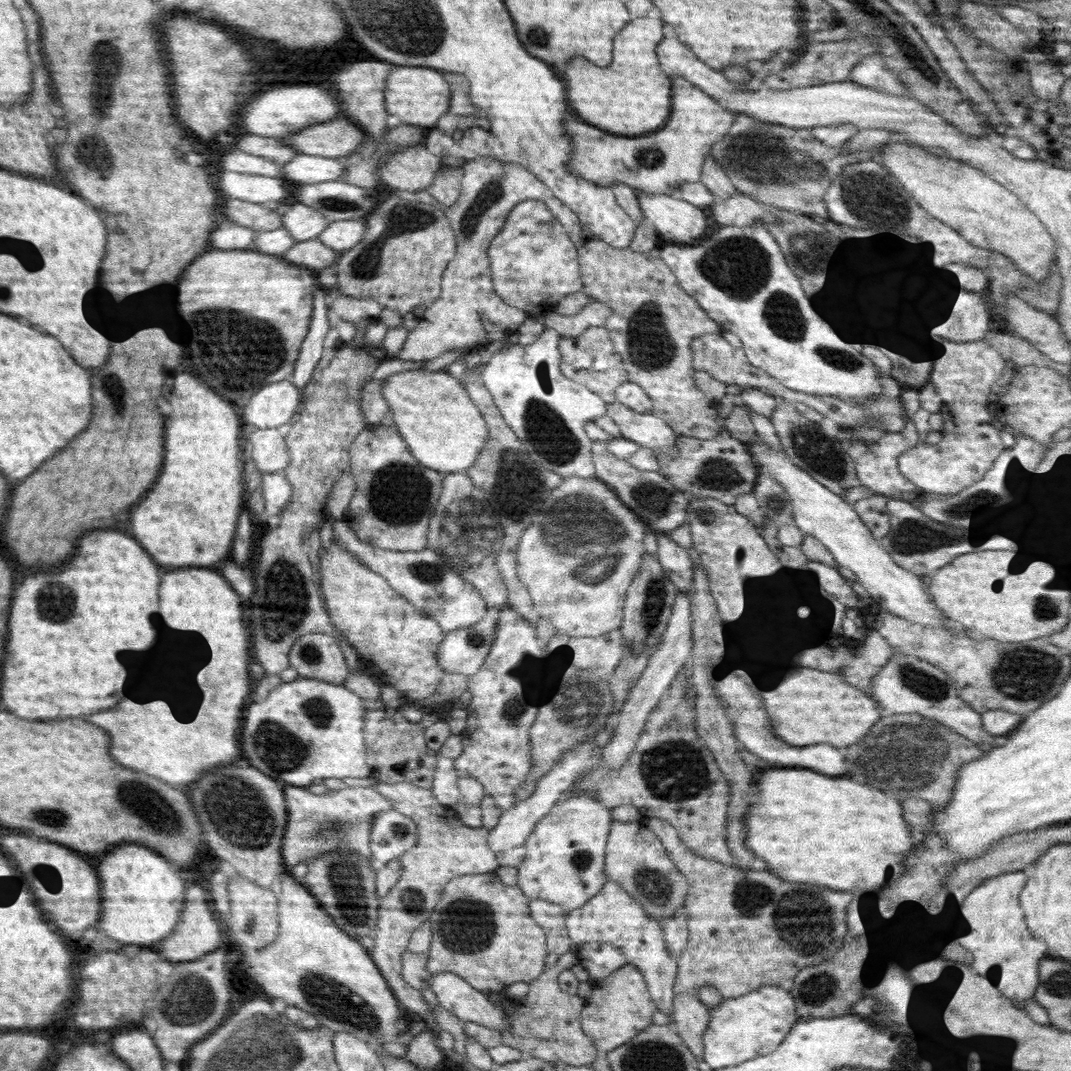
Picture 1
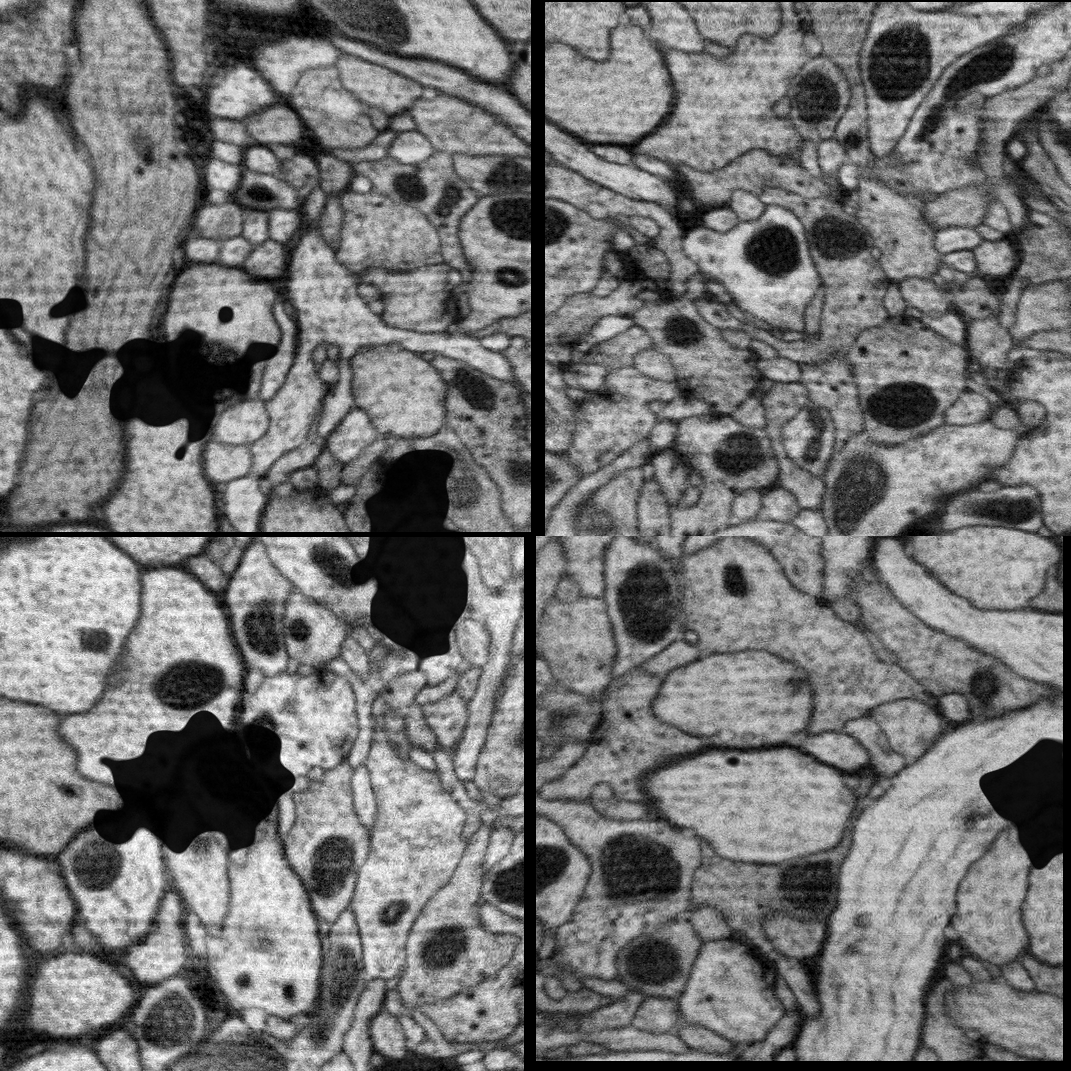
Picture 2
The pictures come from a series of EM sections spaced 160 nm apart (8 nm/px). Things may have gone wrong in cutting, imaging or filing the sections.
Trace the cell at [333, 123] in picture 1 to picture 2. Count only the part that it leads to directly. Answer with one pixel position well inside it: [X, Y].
[279, 125]

